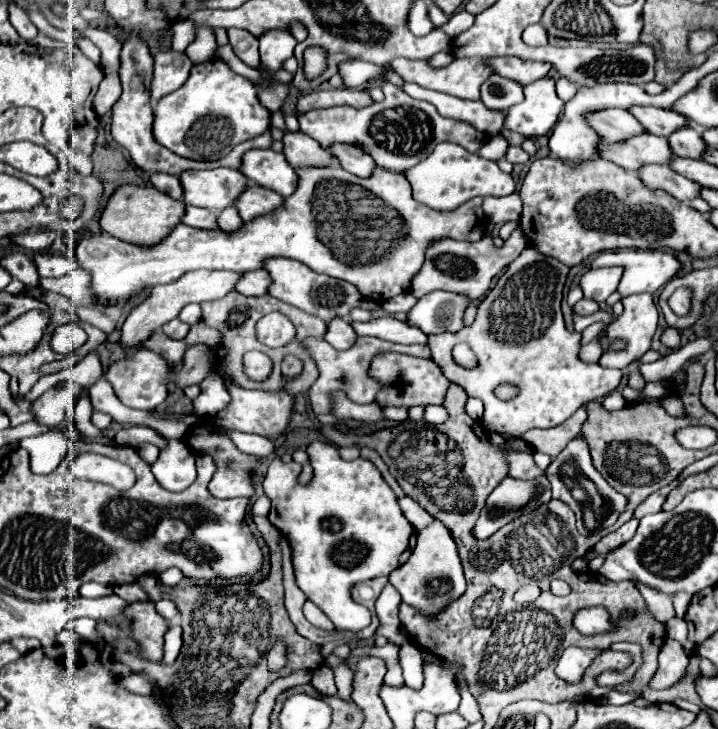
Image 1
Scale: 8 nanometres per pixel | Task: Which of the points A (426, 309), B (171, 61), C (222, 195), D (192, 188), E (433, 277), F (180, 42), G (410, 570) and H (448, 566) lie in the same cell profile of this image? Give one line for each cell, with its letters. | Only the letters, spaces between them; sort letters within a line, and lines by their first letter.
A
B
C D
E
F
G H

